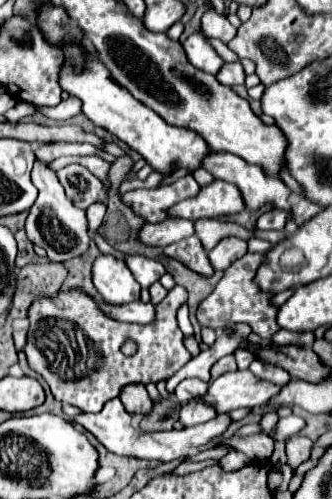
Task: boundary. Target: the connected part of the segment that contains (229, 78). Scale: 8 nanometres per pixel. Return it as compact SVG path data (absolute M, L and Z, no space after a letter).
M239 61L237 63L225 63L223 69L217 75L217 81L223 83L223 85L229 85L229 87L243 85L245 83L245 73L243 73L241 63Z

